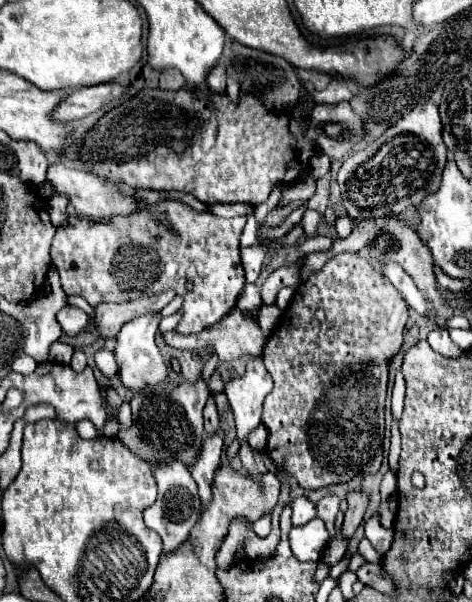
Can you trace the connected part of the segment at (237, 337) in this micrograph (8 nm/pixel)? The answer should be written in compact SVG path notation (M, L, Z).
M233 309L229 315L225 315L219 323L207 327L205 331L197 333L197 335L177 335L177 333L165 333L165 343L173 349L179 349L179 351L199 351L199 349L205 349L209 353L215 353L217 359L221 363L227 363L227 361L235 361L243 355L259 355L267 343L265 335L261 333L261 329L257 327L255 321L251 319L243 319L243 313L241 309Z

